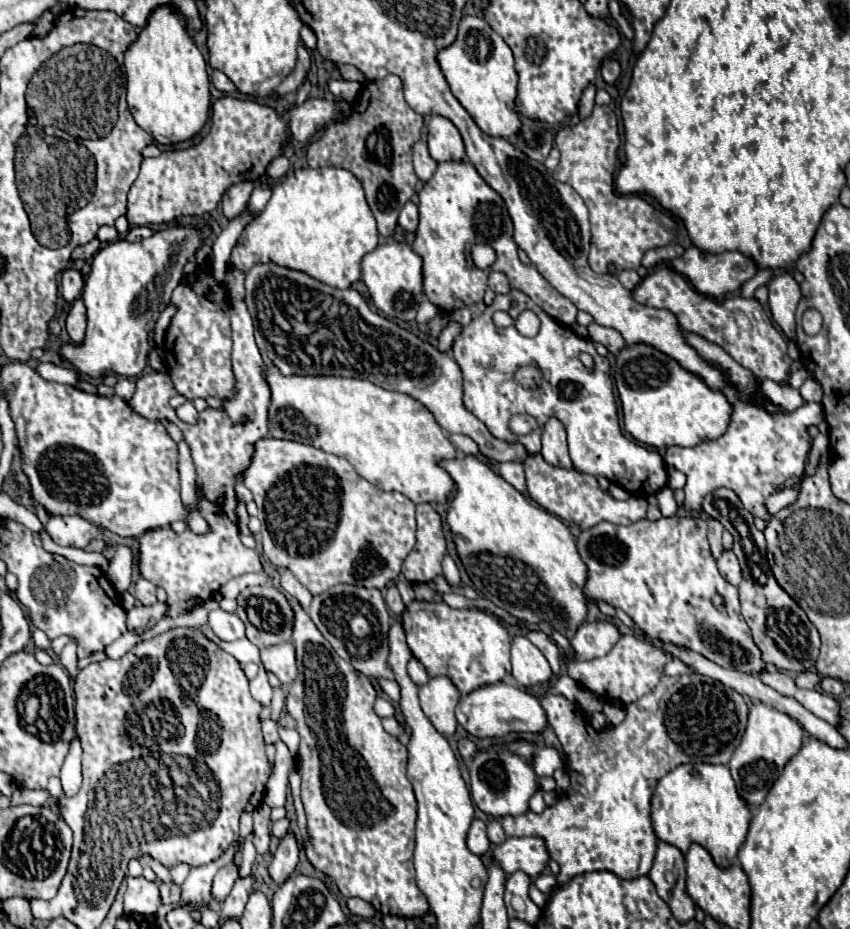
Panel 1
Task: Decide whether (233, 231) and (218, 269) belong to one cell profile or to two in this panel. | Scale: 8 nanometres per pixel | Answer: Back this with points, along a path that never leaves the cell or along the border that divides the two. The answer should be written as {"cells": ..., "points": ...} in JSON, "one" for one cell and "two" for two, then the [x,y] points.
{"cells":"one","points":[[224,250]]}

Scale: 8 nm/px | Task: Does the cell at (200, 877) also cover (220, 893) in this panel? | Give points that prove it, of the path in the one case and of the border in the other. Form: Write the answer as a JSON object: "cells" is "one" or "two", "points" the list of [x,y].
{"cells":"two","points":[[212,897],[211,888],[213,885],[215,874],[219,871],[220,867],[223,867],[224,865],[227,865],[229,862],[233,861]]}

